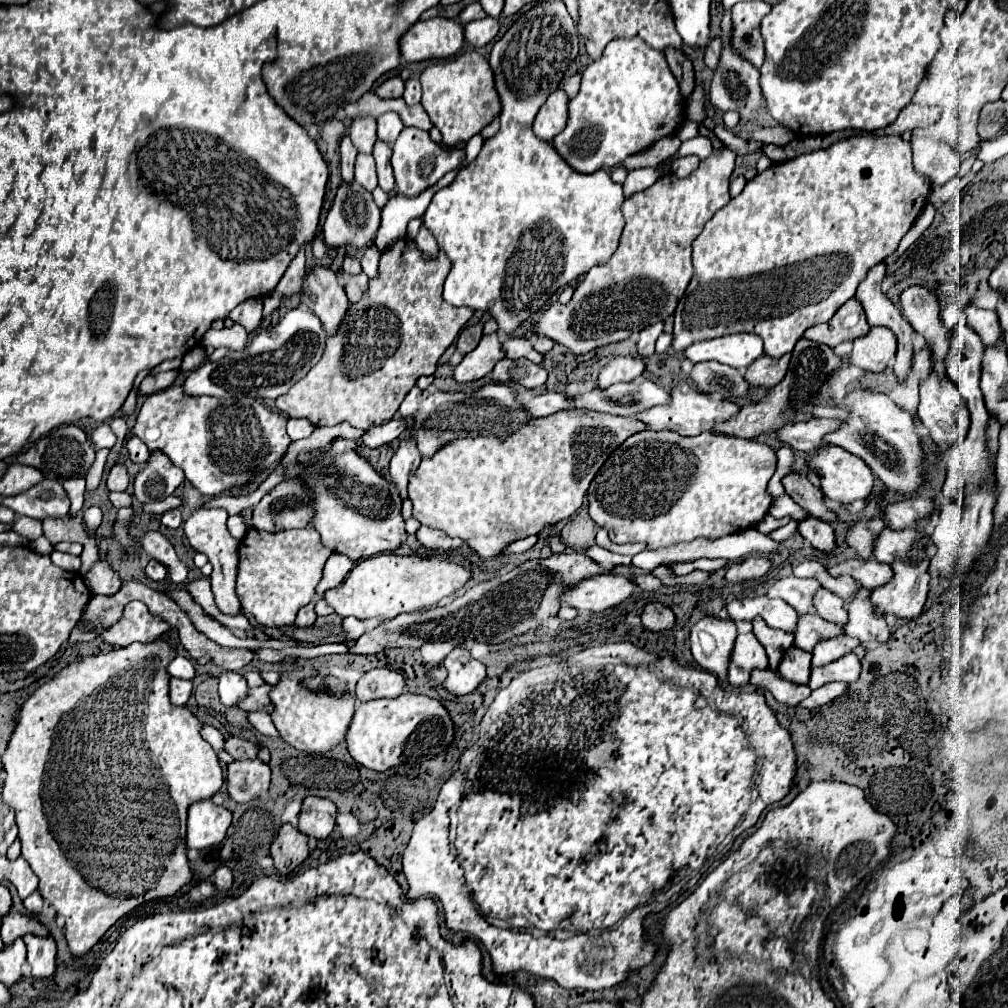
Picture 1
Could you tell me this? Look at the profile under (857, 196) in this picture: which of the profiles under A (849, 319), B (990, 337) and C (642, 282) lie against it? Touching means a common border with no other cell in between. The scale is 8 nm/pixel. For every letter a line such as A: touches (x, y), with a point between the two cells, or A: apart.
A: touches (829, 318)
B: apart
C: touches (691, 253)

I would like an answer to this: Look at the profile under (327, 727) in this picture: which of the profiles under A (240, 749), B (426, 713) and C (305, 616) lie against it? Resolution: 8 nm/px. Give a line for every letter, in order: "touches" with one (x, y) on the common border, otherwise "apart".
A: apart
B: touches (349, 723)
C: apart

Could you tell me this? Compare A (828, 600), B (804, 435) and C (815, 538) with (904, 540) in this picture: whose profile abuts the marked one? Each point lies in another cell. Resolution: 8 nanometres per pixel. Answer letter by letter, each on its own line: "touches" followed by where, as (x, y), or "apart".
A: apart
B: apart
C: apart

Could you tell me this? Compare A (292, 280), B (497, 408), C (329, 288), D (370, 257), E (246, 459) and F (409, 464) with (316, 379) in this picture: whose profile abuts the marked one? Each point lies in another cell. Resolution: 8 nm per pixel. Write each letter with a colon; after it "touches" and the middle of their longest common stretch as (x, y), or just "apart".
A: apart
B: touches (404, 397)
C: touches (341, 321)
D: touches (377, 265)
E: touches (282, 414)
F: apart

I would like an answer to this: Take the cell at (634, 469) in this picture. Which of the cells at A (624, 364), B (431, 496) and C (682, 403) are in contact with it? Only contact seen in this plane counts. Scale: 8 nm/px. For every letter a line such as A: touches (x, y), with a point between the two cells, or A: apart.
A: apart
B: touches (607, 458)
C: touches (677, 432)

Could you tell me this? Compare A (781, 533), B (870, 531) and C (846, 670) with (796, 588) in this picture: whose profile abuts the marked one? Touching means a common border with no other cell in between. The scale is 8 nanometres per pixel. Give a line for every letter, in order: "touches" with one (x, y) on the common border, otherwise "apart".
A: apart
B: apart
C: apart

